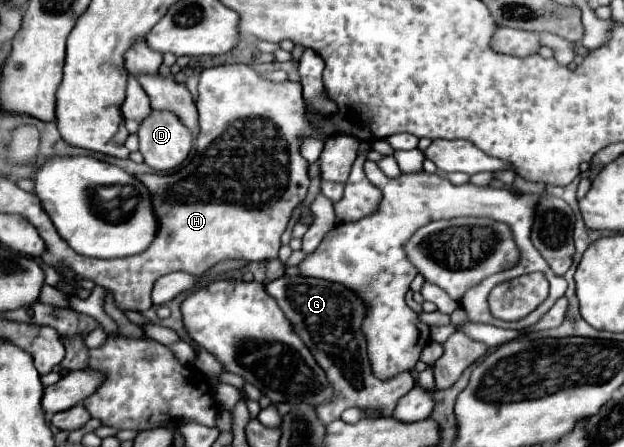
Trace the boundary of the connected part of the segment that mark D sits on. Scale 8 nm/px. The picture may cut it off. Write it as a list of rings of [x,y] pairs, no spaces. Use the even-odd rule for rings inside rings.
[[[152,110],[150,116],[142,120],[138,138],[144,162],[156,172],[178,168],[192,148],[192,132],[180,124],[172,112]]]

